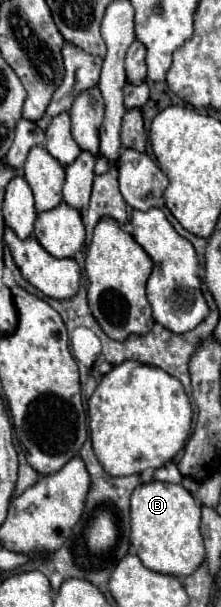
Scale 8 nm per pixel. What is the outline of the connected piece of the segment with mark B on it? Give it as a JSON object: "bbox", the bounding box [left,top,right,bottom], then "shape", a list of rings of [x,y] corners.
{"bbox":[130,484,204,578],"shape":[[[140,484],[132,494],[130,544],[146,568],[176,578],[190,576],[204,562],[204,542],[200,536],[200,506],[182,484]]]}

